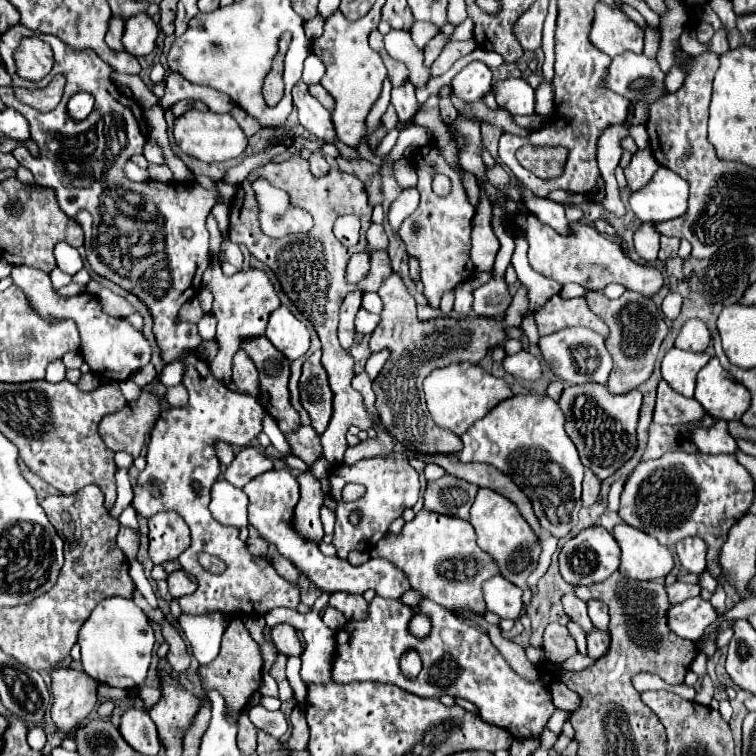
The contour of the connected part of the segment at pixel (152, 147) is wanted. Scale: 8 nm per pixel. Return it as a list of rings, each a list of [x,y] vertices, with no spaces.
[[[151,138],[147,139],[147,142],[143,149],[143,155],[145,156],[147,161],[150,163],[154,163],[154,164],[158,164],[158,165],[165,164],[165,159],[163,157],[161,148]]]

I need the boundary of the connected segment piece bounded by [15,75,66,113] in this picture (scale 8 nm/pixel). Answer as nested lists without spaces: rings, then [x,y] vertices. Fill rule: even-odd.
[[[56,75],[47,87],[37,90],[16,88],[15,95],[19,101],[46,113],[53,110],[61,101],[66,80],[62,75]]]

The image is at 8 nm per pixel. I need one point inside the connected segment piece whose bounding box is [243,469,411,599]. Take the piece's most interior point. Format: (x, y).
(272, 496)

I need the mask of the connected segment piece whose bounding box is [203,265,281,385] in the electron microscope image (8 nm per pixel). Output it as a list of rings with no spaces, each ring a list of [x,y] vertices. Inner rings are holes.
[[[211,265],[209,271],[205,271],[205,275],[203,275],[203,287],[207,287],[215,295],[211,313],[217,319],[219,353],[209,363],[211,373],[217,381],[229,385],[231,383],[231,359],[233,359],[233,355],[241,349],[241,343],[245,339],[253,339],[253,337],[259,337],[265,333],[269,315],[281,305],[281,301],[277,297],[277,291],[275,291],[269,275],[263,269],[253,269],[253,267],[247,271],[239,271],[231,277],[225,277],[221,273],[221,267]]]

